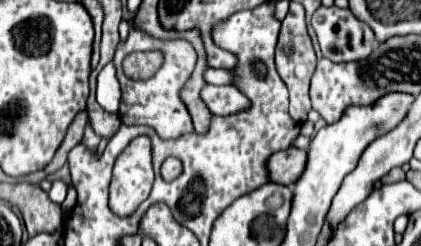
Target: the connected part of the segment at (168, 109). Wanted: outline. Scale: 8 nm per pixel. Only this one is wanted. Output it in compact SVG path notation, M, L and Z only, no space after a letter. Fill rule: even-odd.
M131 21L131 33L129 33L127 41L119 43L115 59L113 59L113 63L117 67L117 79L121 83L121 107L119 107L121 121L129 123L129 125L137 125L137 123L149 125L157 131L157 135L161 139L177 139L179 135L189 133L193 129L193 123L187 113L187 107L179 99L179 89L185 85L189 75L193 73L195 61L197 61L197 55L195 55L195 49L191 47L191 43L187 43L183 39L159 41L139 29L133 29L133 21ZM153 49L163 53L163 65L159 67L159 71L145 81L129 81L129 77L125 77L125 73L121 69L123 59L133 51L153 51Z

